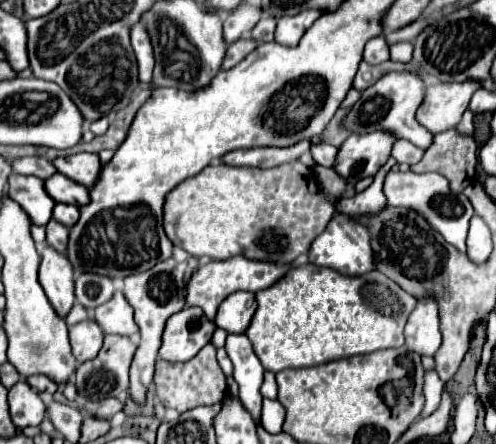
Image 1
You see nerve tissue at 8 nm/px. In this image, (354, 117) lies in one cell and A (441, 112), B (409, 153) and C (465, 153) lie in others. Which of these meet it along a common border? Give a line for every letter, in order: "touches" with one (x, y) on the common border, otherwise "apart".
A: touches (417, 110)
B: touches (411, 143)
C: touches (431, 143)

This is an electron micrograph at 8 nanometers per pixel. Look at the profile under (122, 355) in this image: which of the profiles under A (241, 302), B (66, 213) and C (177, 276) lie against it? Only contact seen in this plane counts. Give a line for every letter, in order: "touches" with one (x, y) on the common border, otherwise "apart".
A: apart
B: apart
C: touches (130, 365)

